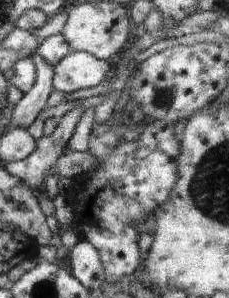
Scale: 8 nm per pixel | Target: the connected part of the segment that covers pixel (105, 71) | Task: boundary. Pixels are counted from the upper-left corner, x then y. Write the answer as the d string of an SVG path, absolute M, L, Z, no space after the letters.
M69 50L69 54L54 65L54 69L53 89L62 93L94 87L107 79L113 70L106 60L78 50Z

